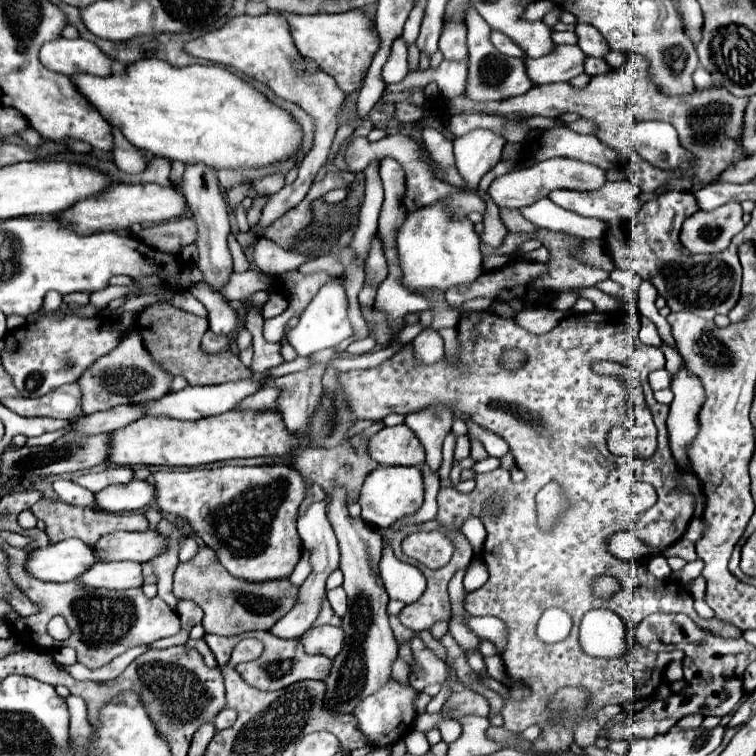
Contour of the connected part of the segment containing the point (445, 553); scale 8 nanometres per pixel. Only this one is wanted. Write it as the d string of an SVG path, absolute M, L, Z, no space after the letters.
M418 531L418 533L410 533L402 541L402 551L410 559L416 559L418 563L430 569L440 569L450 561L454 545L442 531L434 531L434 533Z

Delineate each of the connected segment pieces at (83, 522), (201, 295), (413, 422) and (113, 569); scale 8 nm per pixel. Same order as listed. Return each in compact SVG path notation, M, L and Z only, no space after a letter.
M52 499L38 501L32 507L32 513L46 523L46 533L50 535L52 543L58 543L58 541L64 541L64 539L68 538L76 538L86 541L88 545L94 545L106 533L114 533L114 531L146 531L148 529L148 519L144 515L100 513L100 511L92 511L92 509L86 509L86 507L74 507L74 505L68 505L64 501L52 501Z
M202 283L192 287L190 293L208 309L208 313L210 313L208 321L210 321L210 329L214 333L220 333L220 335L236 333L238 335L238 349L250 347L250 343L252 343L250 331L244 327L244 323L238 319L236 311L228 305L228 301L220 293L214 293L212 289L208 289Z
M446 405L406 415L406 425L416 433L422 447L426 449L426 465L432 471L438 471L442 465L442 443L452 429L452 421L452 413L446 409Z
M112 561L94 565L94 569L82 573L80 581L104 589L130 589L130 587L142 587L144 575L142 565L136 561Z

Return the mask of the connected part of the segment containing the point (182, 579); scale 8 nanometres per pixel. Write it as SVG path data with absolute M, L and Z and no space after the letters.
M202 547L192 561L178 565L174 573L174 595L178 599L192 599L202 607L202 627L206 633L230 637L246 631L272 629L272 625L292 609L298 589L290 585L288 579L266 581L266 585L250 585L248 581L238 581L236 577L230 577L226 569L222 569L216 553L210 547Z

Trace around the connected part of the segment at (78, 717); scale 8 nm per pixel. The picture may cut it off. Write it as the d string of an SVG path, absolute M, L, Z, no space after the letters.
M68 695L66 703L68 703L68 711L70 711L70 735L74 739L74 745L86 747L92 737L92 725L88 723L86 703L74 695Z

